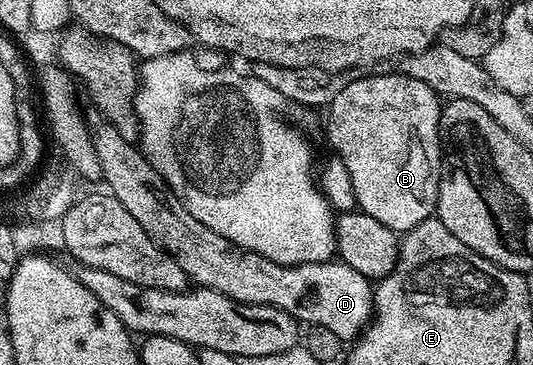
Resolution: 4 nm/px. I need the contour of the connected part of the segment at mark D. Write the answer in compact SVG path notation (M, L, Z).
M107 123L93 124L90 132L98 155L99 176L104 177L107 192L134 215L138 227L162 251L166 251L182 267L189 282L213 289L247 305L273 305L286 311L304 325L330 327L341 342L348 343L360 336L372 320L374 285L354 267L339 259L283 265L274 263L249 249L232 245L218 231L210 231L206 223L198 223L190 211L174 195L174 191L154 171L154 167L133 142L118 135L118 127Z

